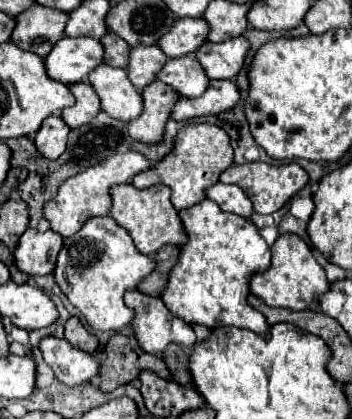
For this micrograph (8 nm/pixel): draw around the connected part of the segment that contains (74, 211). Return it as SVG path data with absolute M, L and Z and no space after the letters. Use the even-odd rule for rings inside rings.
M138 152L114 154L114 158L106 158L106 162L98 162L86 168L82 174L68 178L68 182L62 182L62 186L58 186L58 194L44 204L44 218L50 222L50 228L60 236L66 238L70 234L76 234L88 218L108 216L108 210L112 206L112 200L108 194L110 186L128 184L138 172L144 172L148 168L150 168L148 160Z

